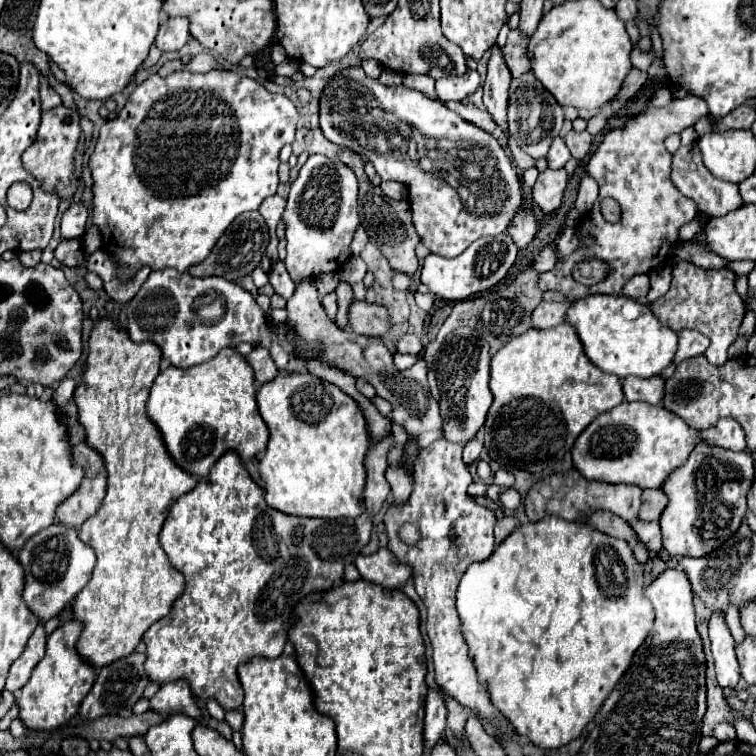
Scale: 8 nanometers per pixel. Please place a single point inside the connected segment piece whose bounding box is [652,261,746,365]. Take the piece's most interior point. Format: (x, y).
(705, 300)

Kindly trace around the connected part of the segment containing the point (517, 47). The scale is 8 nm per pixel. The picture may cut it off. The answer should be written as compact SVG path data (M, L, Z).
M516 27L514 31L510 31L508 41L506 41L504 49L502 49L506 65L508 65L508 69L510 69L514 79L518 79L520 75L530 71L528 43L530 43L530 37L522 37L522 31Z

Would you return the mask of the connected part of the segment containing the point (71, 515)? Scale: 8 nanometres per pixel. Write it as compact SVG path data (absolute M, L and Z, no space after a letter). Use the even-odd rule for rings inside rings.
M86 443L72 447L74 455L84 455L84 469L86 477L74 497L68 497L66 503L62 503L62 509L58 509L58 521L68 527L80 527L88 517L92 517L104 495L106 495L106 467L102 455L88 447Z

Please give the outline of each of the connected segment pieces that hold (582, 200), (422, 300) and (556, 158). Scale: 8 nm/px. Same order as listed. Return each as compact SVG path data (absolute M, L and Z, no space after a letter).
M586 175L586 177L580 181L580 189L578 189L578 197L576 197L576 209L578 209L578 213L580 213L582 217L592 209L596 197L598 197L598 185L594 183L592 177Z
M418 291L414 293L414 299L416 299L416 305L420 309L424 309L424 311L430 311L432 305L434 305L434 301L436 301L434 293L418 293Z
M556 137L556 139L552 141L550 151L548 151L548 157L546 157L546 159L548 159L548 167L550 167L550 169L562 169L570 157L572 157L572 155L570 155L564 139L562 139L562 137Z

